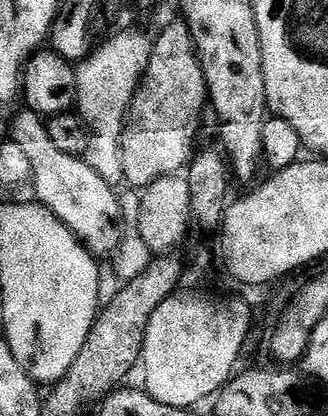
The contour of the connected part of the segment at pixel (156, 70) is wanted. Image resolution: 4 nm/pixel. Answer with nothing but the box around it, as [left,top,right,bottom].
[119,18,208,190]

